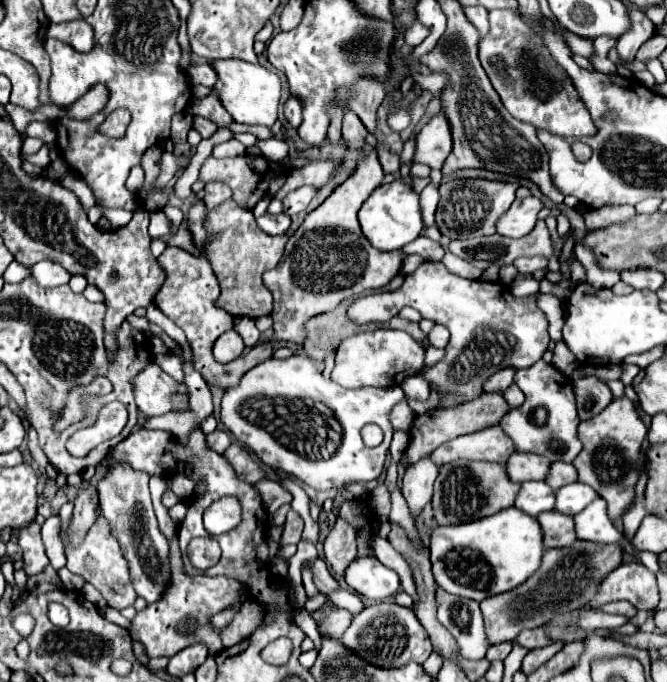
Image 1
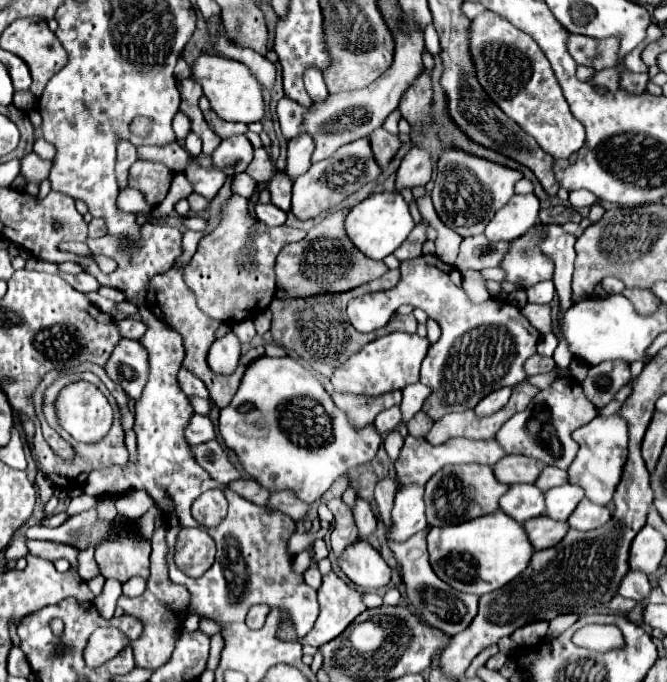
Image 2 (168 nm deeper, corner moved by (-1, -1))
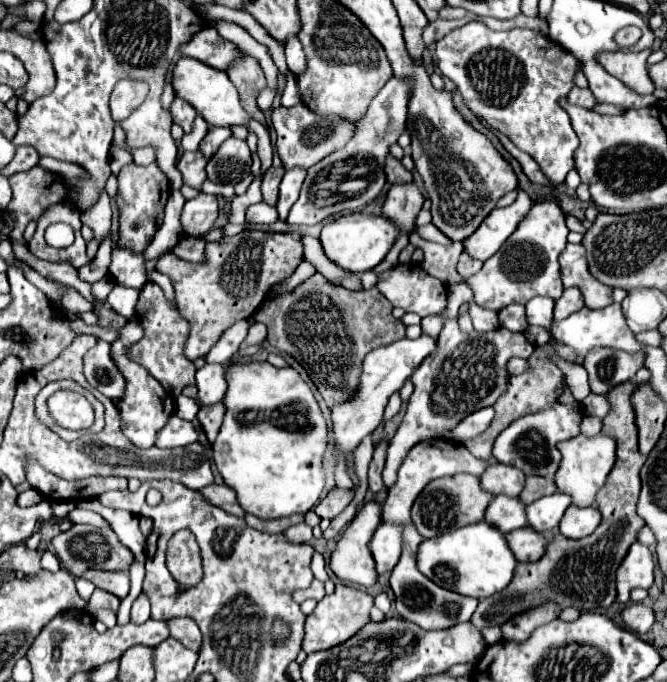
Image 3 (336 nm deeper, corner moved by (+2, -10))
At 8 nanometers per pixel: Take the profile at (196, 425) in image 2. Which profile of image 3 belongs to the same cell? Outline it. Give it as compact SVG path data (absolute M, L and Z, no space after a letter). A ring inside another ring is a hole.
M176 414L170 416L166 426L158 432L158 448L176 448L176 446L188 446L192 442L198 442L198 434L194 426L188 420L178 418Z

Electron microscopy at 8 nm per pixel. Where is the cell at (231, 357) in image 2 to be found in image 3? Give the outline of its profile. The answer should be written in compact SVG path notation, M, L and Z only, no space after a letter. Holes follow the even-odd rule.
M206 364L196 372L196 386L198 406L212 406L222 402L226 394L226 378L224 378L224 366L222 364Z

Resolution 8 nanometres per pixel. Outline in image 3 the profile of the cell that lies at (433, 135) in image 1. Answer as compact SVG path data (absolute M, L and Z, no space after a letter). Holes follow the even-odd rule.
M404 184L404 186L392 186L388 190L386 202L382 206L382 214L388 220L394 220L398 224L398 230L404 234L410 234L416 230L416 218L422 210L422 194L416 184Z

